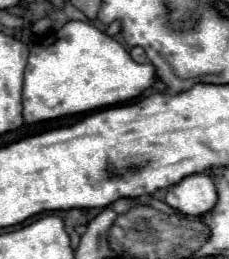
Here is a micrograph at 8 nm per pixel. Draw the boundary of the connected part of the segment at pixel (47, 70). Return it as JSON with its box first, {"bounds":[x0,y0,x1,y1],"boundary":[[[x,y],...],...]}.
{"bounds":[22,22,156,124],"boundary":[[[68,22],[60,30],[48,34],[38,44],[32,46],[30,58],[24,70],[24,88],[22,88],[22,116],[26,124],[36,124],[42,120],[92,112],[108,106],[116,106],[138,98],[146,88],[150,88],[156,80],[152,64],[136,64],[130,54],[124,50],[120,42],[112,36],[100,32],[96,26],[88,22]]]}

